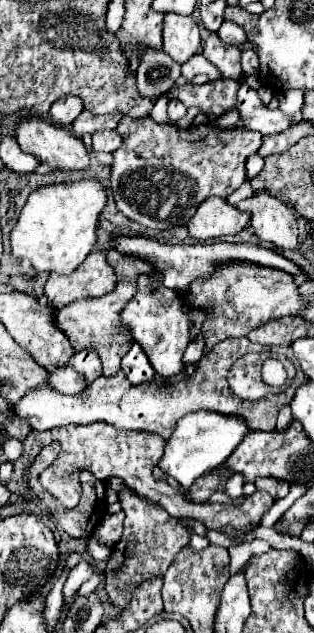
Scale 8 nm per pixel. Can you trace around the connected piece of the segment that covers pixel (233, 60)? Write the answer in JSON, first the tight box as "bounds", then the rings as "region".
{"bounds":[203,32,241,78],"region":[[[213,32],[203,44],[203,56],[213,62],[223,78],[239,78],[241,74],[241,50],[237,46],[225,44]]]}

